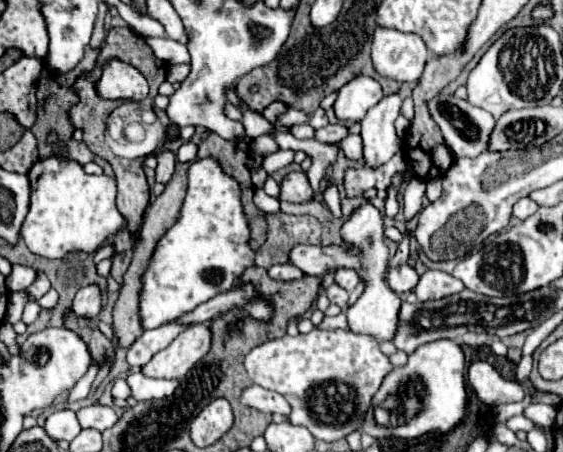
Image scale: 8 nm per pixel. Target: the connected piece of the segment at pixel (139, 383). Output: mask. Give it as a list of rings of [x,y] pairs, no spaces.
[[[131,373],[127,377],[127,385],[131,389],[131,397],[135,397],[137,401],[147,401],[147,399],[163,399],[169,397],[179,381],[167,381],[167,379],[149,379],[145,375]]]

